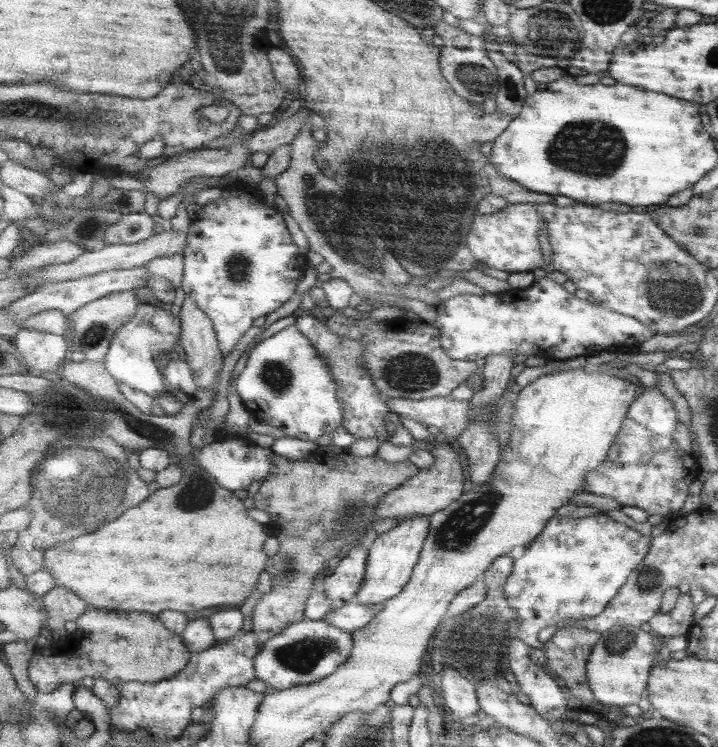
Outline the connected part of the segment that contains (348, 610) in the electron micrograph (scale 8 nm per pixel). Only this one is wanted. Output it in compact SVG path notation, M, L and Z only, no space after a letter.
M347 604L343 608L335 608L327 614L327 618L323 618L323 622L341 628L347 634L355 634L357 630L365 628L367 624L373 622L373 618L377 616L377 612L369 606L361 606L361 604Z

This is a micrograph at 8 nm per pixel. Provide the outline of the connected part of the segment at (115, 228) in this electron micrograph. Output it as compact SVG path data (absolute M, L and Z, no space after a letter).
M125 214L105 230L107 246L133 246L155 236L157 222L149 214Z

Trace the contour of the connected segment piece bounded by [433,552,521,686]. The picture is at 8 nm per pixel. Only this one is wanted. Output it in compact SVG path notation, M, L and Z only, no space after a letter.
M511 552L497 558L485 574L489 588L487 600L471 608L467 614L445 618L445 622L433 638L433 648L443 654L445 668L461 670L477 686L483 686L487 682L495 686L499 684L497 680L503 676L505 670L509 670L509 644L511 640L519 638L517 632L521 628L521 618L517 610L509 604L507 596L507 582L515 572L515 564L517 560L511 556Z

